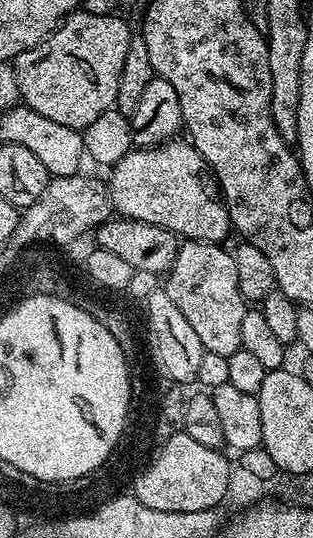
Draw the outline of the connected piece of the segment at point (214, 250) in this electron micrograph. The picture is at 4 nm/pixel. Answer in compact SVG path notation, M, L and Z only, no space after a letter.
M187 239L179 246L176 261L164 276L164 290L172 297L176 309L184 313L188 325L200 337L203 352L225 357L242 350L240 329L248 310L245 297L236 281L236 261L229 250L218 247L217 242L205 243Z

